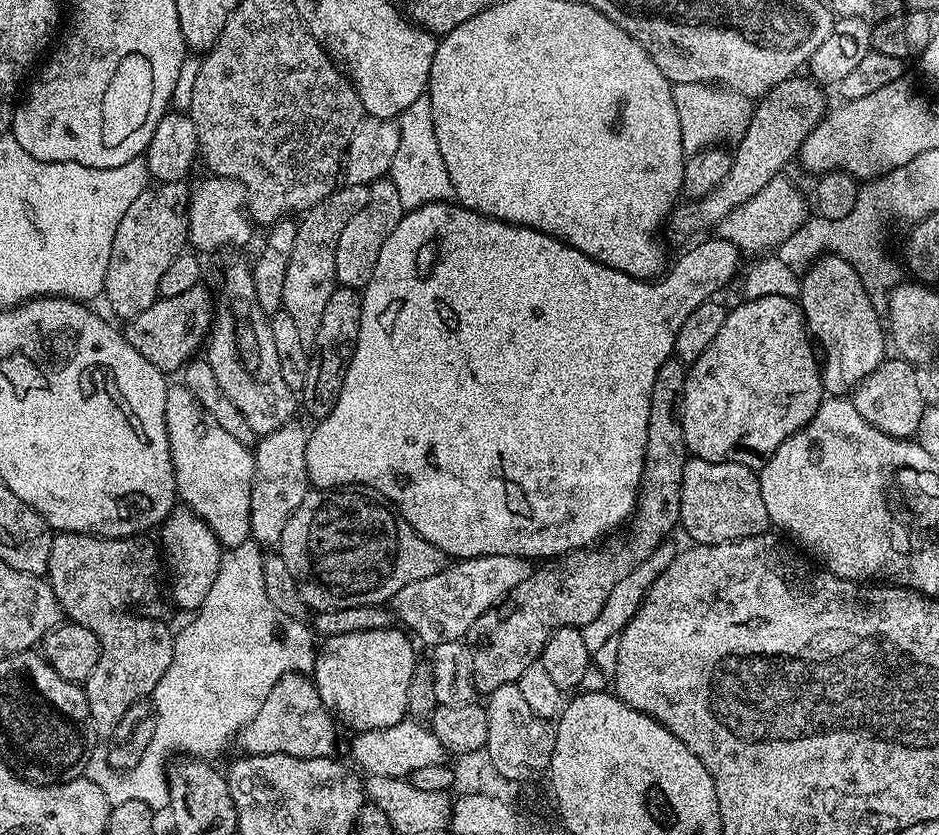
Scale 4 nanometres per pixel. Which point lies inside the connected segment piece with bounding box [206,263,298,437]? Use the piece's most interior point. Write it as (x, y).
(241, 351)

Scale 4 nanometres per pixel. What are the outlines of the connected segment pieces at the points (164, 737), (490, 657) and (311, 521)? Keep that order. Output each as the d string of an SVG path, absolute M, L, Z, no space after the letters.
M251 538L246 542L242 542L240 546L227 549L221 555L220 569L214 578L214 586L210 586L210 594L206 594L206 602L193 615L196 617L181 632L177 631L175 633L173 661L170 662L169 669L162 674L160 681L156 683L156 689L152 691L150 697L150 704L154 709L156 729L153 730L152 737L149 738L148 745L144 748L144 753L137 758L136 765L133 768L126 769L125 772L119 772L118 769L111 768L108 765L108 752L104 749L104 746L97 746L90 754L86 779L94 782L94 786L101 788L102 794L106 794L109 805L121 804L122 802L146 802L146 806L150 806L153 810L160 810L160 808L161 810L167 809L168 785L170 783L170 759L168 760L168 755L171 752L184 752L180 754L187 754L192 758L213 758L212 756L218 755L223 750L228 740L230 742L240 729L250 723L254 718L254 714L258 714L258 710L262 710L262 702L266 702L266 697L270 694L270 690L274 690L274 682L278 682L278 678L282 678L287 672L311 673L316 663L316 653L318 651L317 645L315 643L312 645L312 636L314 637L313 629L303 620L295 620L294 618L290 618L290 614L282 614L282 610L278 610L278 606L274 606L274 602L270 602L270 597L266 595L266 586L262 586L263 561L264 556L262 555L261 545L257 544Z
M675 358L662 362L658 370L658 378L654 378L654 390L650 398L650 422L646 430L646 454L644 455L644 473L640 479L640 498L638 507L627 525L629 536L624 544L612 544L609 548L593 546L591 548L577 548L564 556L555 557L545 568L537 567L526 578L526 582L518 582L508 597L495 604L486 614L482 614L472 625L466 637L468 654L472 658L472 677L477 693L487 694L498 690L498 686L515 684L520 679L522 670L526 666L539 661L542 650L555 628L579 628L594 622L598 618L598 610L606 606L606 598L610 598L610 590L634 570L680 524L680 507L682 506L682 470L690 459L688 447L684 444L684 431L680 421L678 401L684 394L684 378L686 365Z
M363 486L308 491L306 498L302 498L302 506L298 506L298 510L294 510L294 514L290 514L290 518L286 522L286 530L282 530L278 551L282 558L286 558L286 566L290 566L290 574L294 574L294 582L298 582L298 590L302 594L302 598L308 603L309 609L316 612L325 612L335 608L349 608L350 606L387 605L392 597L398 594L398 590L410 586L410 582L430 578L430 574L438 574L446 567L446 557L439 544L431 544L426 542L426 538L419 536L410 526L410 522L406 522L406 518L402 518L402 514L396 509L396 505L387 500L383 493Z

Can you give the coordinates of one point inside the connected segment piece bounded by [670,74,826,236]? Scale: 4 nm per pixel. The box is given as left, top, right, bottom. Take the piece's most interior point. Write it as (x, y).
(782, 119)

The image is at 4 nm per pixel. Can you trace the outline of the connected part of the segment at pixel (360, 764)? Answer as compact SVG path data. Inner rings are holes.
M405 718L399 724L386 726L382 730L355 733L352 740L352 756L355 767L368 776L386 778L407 778L421 766L445 763L446 753L431 727L422 725L412 718Z

